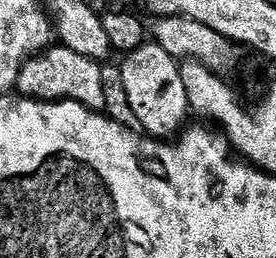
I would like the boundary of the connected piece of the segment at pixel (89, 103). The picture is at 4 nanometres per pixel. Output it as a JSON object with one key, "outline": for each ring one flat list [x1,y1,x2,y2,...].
{"outline":[[54,45,25,62,17,78,16,90,26,99,43,99,46,103,70,99,83,105,88,111,104,112,105,75,101,69,103,67,100,62,73,53,62,45]]}

